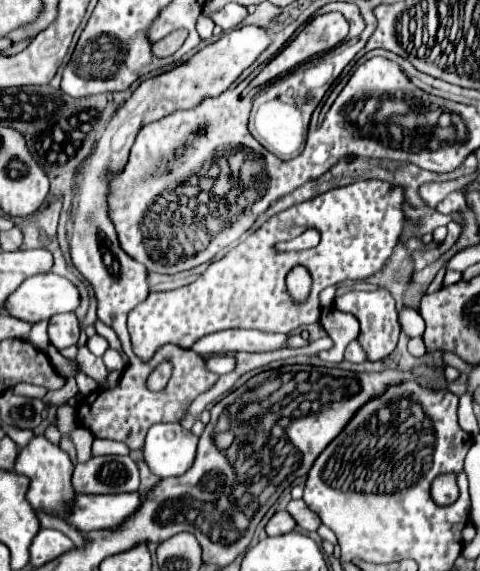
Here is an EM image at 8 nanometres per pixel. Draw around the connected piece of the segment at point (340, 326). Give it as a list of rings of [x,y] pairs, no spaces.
[[[324,308],[320,320],[322,320],[322,326],[328,332],[328,336],[334,340],[334,348],[328,352],[320,352],[318,356],[320,356],[320,360],[340,364],[346,346],[352,340],[356,340],[356,336],[358,336],[358,330],[360,330],[358,322],[356,322],[356,318],[352,318],[352,314],[344,314],[334,308]]]

